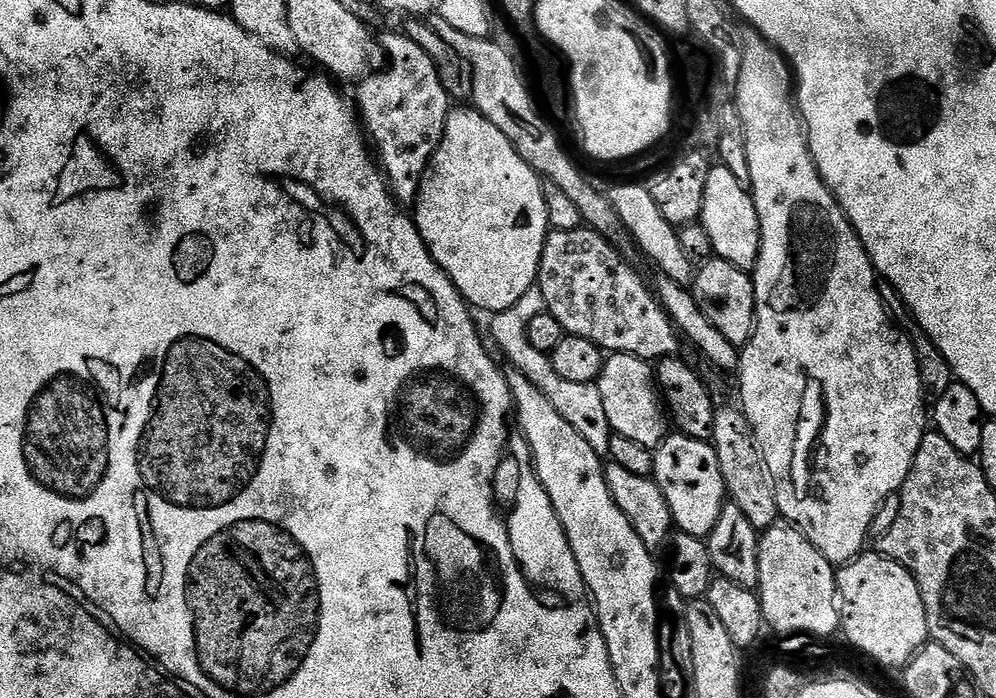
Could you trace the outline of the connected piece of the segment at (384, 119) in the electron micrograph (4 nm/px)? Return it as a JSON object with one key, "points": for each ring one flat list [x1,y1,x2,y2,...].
{"points":[[403,31,386,33,382,48,390,57,390,63,383,70,363,77,355,85,354,104,358,109,359,123,374,145,375,155,392,195,401,205,408,206,420,193,420,181,424,179,424,172,444,136,450,97,442,86,440,72,430,54,426,54,426,50,405,36]]}

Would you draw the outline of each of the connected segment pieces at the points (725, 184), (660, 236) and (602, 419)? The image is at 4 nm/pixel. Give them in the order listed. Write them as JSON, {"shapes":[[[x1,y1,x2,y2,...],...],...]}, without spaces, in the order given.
{"shapes":[[[713,166,710,174,706,178,706,194,702,202,699,223,703,224,706,234,710,234,713,253,719,259,738,266,746,273,751,273,755,269,756,263,758,262,758,254,760,253,758,210,752,201,751,191,742,186,738,186,738,178,734,178,734,174,730,174,730,170,726,170,722,166]],[[622,184,609,190,608,197,623,229,632,234,641,250,658,266,657,271,679,285,689,287,695,279,695,267,683,253,679,231,662,216,647,185]],[[533,286,506,311,497,312,491,317,490,332,503,354,512,363,511,367,529,378,534,386,542,390,555,410,590,442,590,447,602,458,607,457,610,450,610,442,613,438,610,418,606,418,606,406,602,403,599,383,583,384,582,382,569,382,564,378,559,378,554,370,551,357,545,353,535,350,529,340,529,324,531,319,538,314,547,311,545,298,538,286]]]}

